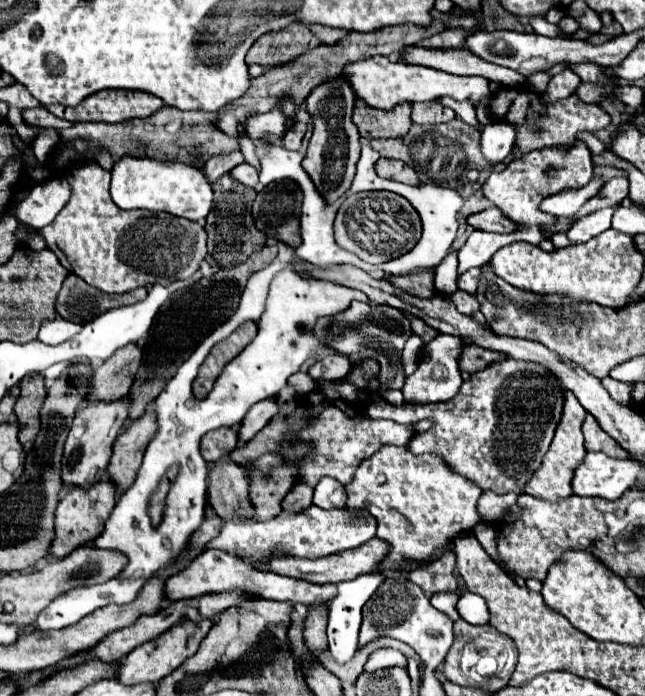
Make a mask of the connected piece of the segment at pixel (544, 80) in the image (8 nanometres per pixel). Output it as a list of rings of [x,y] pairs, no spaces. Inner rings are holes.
[[[538,72],[529,76],[526,79],[526,83],[534,91],[538,93],[543,93],[545,92],[545,89],[547,88],[550,79],[551,76],[549,76],[546,72]]]

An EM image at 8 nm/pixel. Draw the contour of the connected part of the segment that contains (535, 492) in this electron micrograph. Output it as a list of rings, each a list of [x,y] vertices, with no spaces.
[[[565,391],[565,407],[563,407],[561,423],[555,431],[555,437],[551,441],[549,451],[543,457],[541,467],[535,471],[531,481],[523,487],[525,495],[533,495],[533,497],[539,497],[539,499],[545,499],[545,501],[561,501],[561,499],[567,499],[567,497],[573,495],[571,493],[573,471],[583,461],[583,457],[587,453],[585,447],[583,447],[583,433],[581,433],[581,425],[585,421],[585,415],[587,415],[587,411],[580,405],[575,395]]]

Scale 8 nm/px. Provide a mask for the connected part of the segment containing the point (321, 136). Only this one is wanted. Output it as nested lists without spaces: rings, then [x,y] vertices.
[[[337,77],[333,81],[325,81],[319,87],[315,87],[307,97],[307,111],[313,117],[313,137],[307,145],[307,153],[303,159],[303,169],[307,169],[315,189],[323,193],[327,205],[333,205],[339,197],[347,193],[351,187],[351,181],[355,177],[355,163],[359,159],[361,151],[361,137],[357,133],[357,127],[351,121],[353,105],[355,105],[355,93],[351,85]]]

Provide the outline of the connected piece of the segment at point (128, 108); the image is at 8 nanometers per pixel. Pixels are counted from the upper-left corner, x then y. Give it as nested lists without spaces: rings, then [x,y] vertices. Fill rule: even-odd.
[[[99,91],[81,101],[79,107],[47,105],[61,119],[73,122],[123,123],[129,119],[145,119],[159,111],[165,103],[145,91]]]

